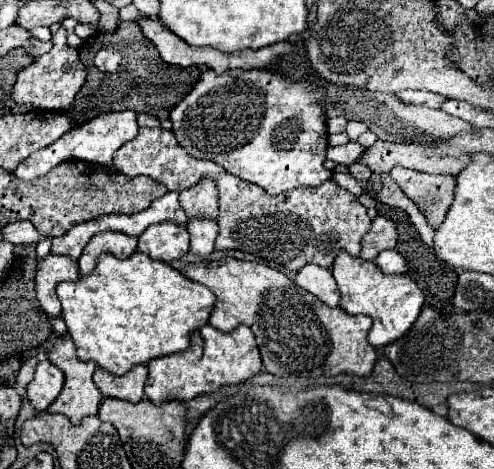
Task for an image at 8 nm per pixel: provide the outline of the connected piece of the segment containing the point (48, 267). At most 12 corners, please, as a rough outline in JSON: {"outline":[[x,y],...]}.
{"outline":[[49,254],[35,276],[35,292],[49,318],[61,318],[59,282],[81,278],[77,262]]}

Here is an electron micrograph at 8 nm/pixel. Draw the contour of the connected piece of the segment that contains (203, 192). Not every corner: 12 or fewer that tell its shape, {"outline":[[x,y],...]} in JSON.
{"outline":[[213,180],[179,194],[187,218],[211,218],[219,214]]}

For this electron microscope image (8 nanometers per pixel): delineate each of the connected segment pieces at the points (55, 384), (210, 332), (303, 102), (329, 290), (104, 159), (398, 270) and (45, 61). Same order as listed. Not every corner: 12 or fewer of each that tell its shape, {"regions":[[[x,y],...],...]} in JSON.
{"regions":[[[43,360],[27,386],[27,398],[45,412],[59,396],[65,374]],[[211,324],[147,364],[145,398],[193,400],[261,372],[253,332]],[[207,70],[171,110],[187,154],[283,194],[319,186],[323,90]],[[307,264],[295,284],[337,308],[331,270]],[[131,110],[97,116],[11,174],[35,182],[71,158],[111,166],[135,138]],[[383,250],[375,264],[383,274],[407,272],[407,262],[397,250]],[[55,46],[17,74],[13,100],[63,110],[83,86],[85,66],[67,46]]]}

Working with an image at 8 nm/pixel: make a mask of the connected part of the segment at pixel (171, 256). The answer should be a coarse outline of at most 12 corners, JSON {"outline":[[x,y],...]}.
{"outline":[[153,224],[137,250],[167,264],[189,252],[187,228]]}

